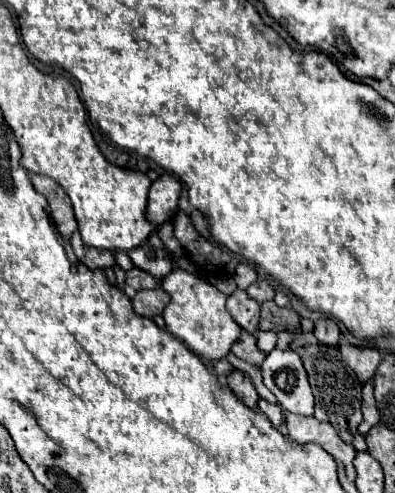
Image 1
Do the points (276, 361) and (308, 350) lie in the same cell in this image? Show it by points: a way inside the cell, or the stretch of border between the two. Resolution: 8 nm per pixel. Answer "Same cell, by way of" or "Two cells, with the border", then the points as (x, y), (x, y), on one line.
Two cells, with the border (290, 349), (298, 353), (298, 355), (302, 358), (312, 388), (315, 407)

